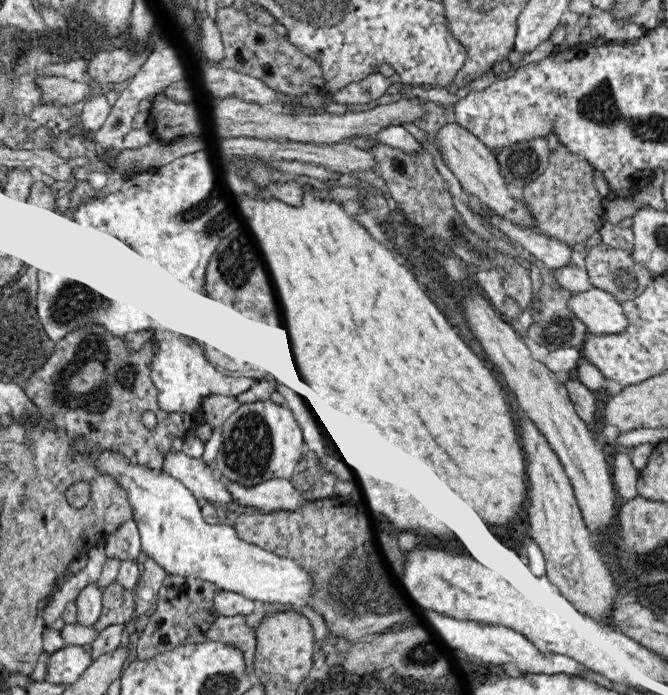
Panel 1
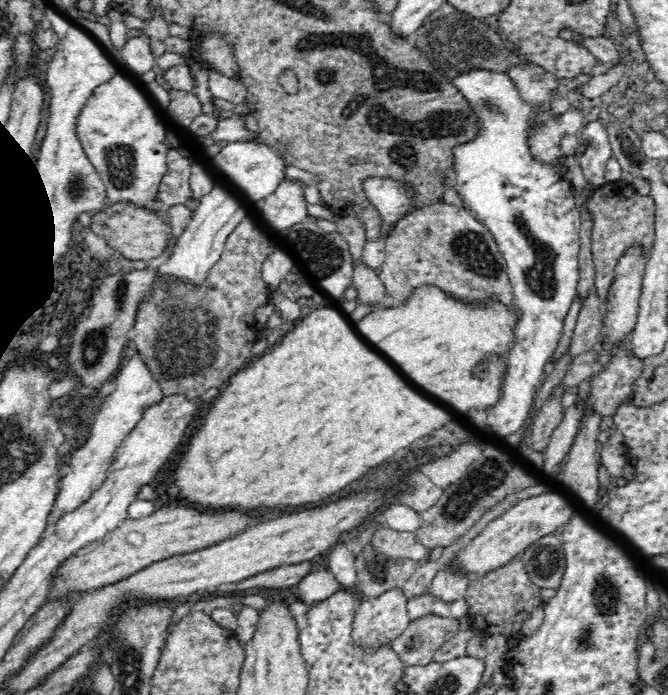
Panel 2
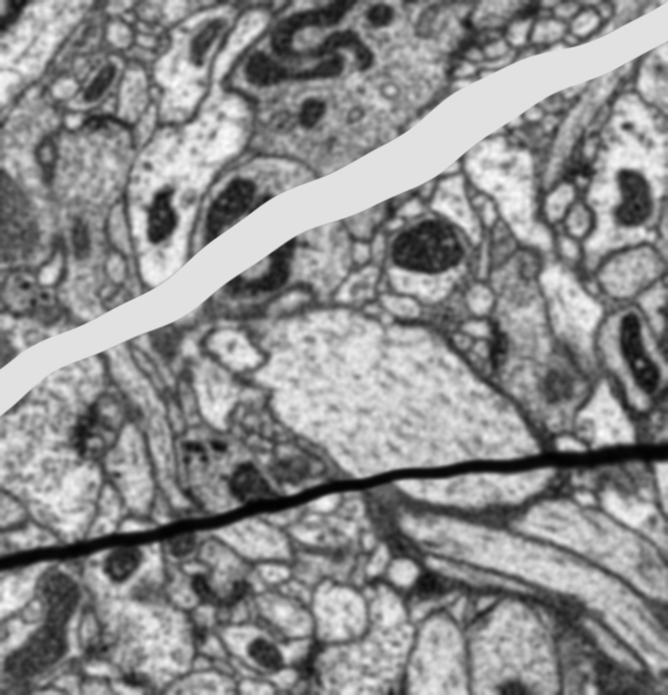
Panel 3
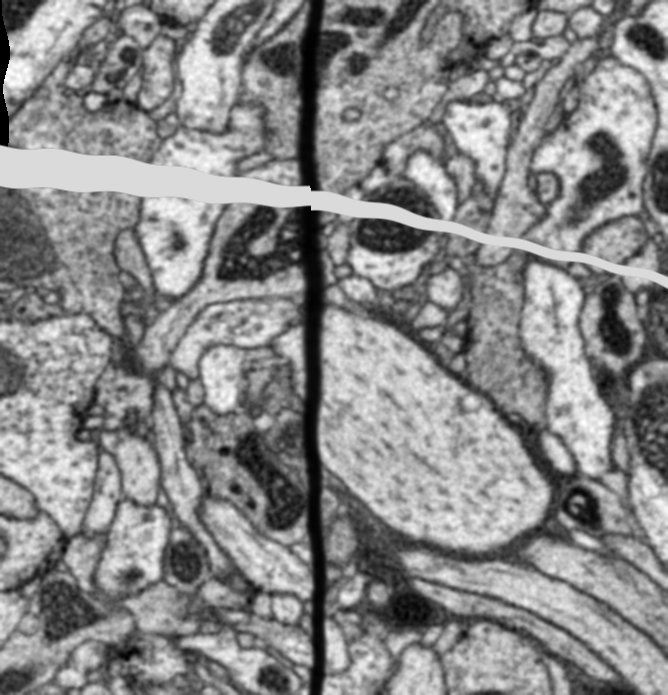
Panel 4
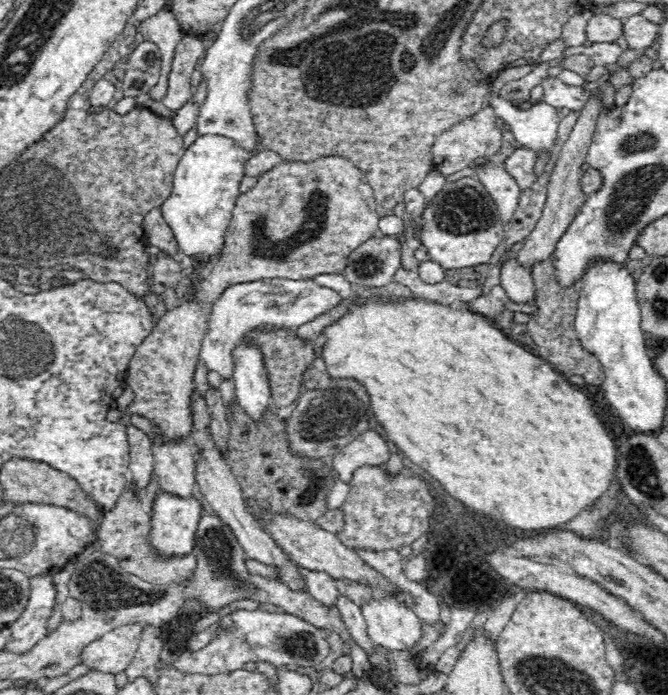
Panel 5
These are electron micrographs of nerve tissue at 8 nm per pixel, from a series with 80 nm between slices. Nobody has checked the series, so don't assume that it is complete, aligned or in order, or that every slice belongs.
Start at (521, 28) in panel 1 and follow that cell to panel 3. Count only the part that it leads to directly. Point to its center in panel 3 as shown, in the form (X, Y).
(7, 596)

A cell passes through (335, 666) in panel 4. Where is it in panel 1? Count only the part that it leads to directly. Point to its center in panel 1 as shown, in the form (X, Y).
(600, 310)

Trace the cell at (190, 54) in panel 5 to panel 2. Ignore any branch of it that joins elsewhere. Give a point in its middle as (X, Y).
(594, 151)

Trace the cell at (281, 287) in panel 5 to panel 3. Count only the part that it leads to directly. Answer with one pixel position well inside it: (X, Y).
(232, 347)

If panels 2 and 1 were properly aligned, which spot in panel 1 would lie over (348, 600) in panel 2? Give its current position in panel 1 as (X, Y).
(597, 347)

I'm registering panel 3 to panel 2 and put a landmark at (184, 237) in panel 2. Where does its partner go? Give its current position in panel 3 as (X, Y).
(573, 269)

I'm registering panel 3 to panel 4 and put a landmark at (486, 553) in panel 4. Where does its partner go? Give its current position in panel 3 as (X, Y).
(504, 526)

